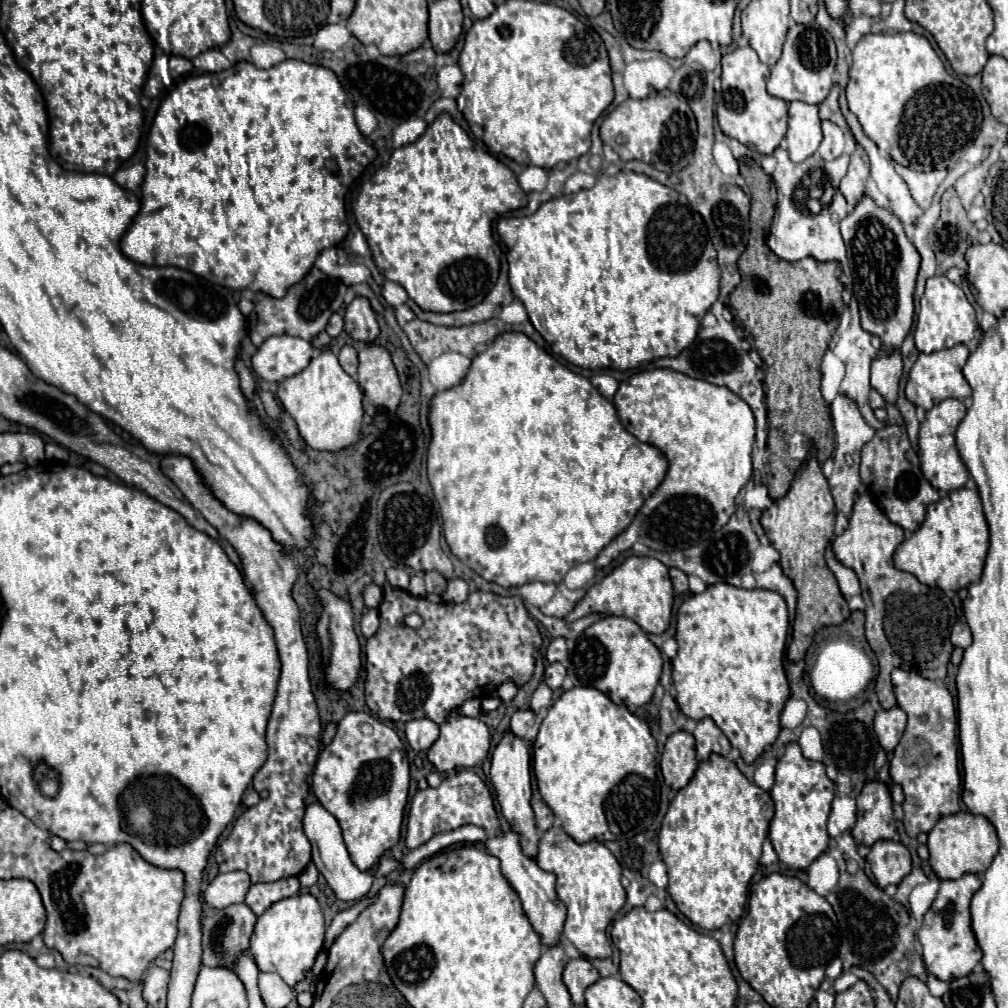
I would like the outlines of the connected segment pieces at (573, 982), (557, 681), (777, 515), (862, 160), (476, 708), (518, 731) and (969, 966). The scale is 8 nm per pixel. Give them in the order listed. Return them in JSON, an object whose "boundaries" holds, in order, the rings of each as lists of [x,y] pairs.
{"boundaries":[[[[576,958],[576,960],[568,960],[566,968],[564,968],[564,984],[568,986],[568,992],[572,994],[572,1002],[576,1006],[584,1004],[584,990],[594,984],[600,978],[598,970],[584,958]]],[[[548,664],[546,670],[544,670],[544,682],[552,688],[552,690],[558,690],[562,686],[562,680],[566,676],[566,668],[562,664]]],[[[814,450],[810,456],[800,464],[796,476],[792,480],[792,488],[788,494],[774,502],[768,510],[764,510],[760,518],[762,528],[770,540],[770,544],[780,552],[780,566],[788,578],[792,578],[796,592],[798,592],[798,606],[796,618],[792,626],[792,642],[786,650],[786,658],[790,662],[798,662],[806,656],[808,646],[814,640],[814,634],[822,626],[838,626],[842,624],[848,614],[848,602],[842,596],[834,574],[828,570],[824,562],[824,550],[834,534],[834,520],[836,508],[828,488],[828,482],[820,470]]],[[[856,144],[856,150],[850,156],[848,174],[840,182],[840,192],[844,194],[844,198],[848,200],[850,206],[854,206],[860,200],[860,196],[864,194],[864,190],[866,190],[864,184],[866,184],[868,172],[870,172],[868,156],[864,154],[864,148]]],[[[468,700],[468,702],[464,702],[460,708],[456,708],[454,712],[456,712],[456,714],[462,714],[462,716],[472,716],[472,718],[476,718],[476,716],[480,716],[480,700]]],[[[516,710],[510,718],[510,732],[530,746],[538,733],[537,716],[532,710]]],[[[964,874],[958,880],[944,880],[934,904],[924,914],[924,922],[916,932],[916,938],[922,946],[924,966],[928,974],[936,976],[938,980],[952,982],[952,978],[962,978],[964,974],[970,974],[982,958],[982,950],[978,948],[970,928],[970,900],[978,888],[980,878],[976,874]]]]}

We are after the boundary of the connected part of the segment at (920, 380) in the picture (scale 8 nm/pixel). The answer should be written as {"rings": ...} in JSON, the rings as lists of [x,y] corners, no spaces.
{"rings":[[[958,344],[954,348],[948,350],[940,350],[940,352],[932,352],[932,354],[920,354],[918,360],[914,362],[910,374],[908,374],[908,382],[904,388],[906,398],[914,404],[920,406],[924,410],[930,410],[934,404],[946,400],[946,398],[956,398],[956,400],[964,400],[970,396],[970,386],[962,374],[962,368],[966,364],[970,356],[970,350],[964,344]]]}

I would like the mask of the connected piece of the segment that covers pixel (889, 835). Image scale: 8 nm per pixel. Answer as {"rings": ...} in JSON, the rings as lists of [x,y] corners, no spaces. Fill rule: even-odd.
{"rings":[[[868,782],[858,802],[858,816],[852,836],[858,844],[872,846],[878,840],[892,840],[896,834],[896,820],[892,814],[892,798],[882,782]]]}

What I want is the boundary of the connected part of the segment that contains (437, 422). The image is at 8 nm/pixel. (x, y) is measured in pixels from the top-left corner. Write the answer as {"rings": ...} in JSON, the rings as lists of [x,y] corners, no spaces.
{"rings":[[[504,332],[500,338],[496,338],[492,344],[486,346],[484,352],[476,354],[472,358],[472,366],[466,374],[466,378],[444,392],[434,394],[428,408],[428,424],[430,424],[430,444],[426,454],[426,466],[428,466],[428,480],[432,484],[434,496],[440,504],[442,512],[442,528],[446,536],[446,544],[450,546],[452,554],[464,562],[468,568],[472,568],[476,574],[480,574],[488,582],[496,582],[502,588],[522,586],[526,582],[562,582],[566,572],[582,562],[594,560],[598,552],[616,538],[636,516],[644,500],[658,488],[658,484],[664,480],[664,474],[668,470],[666,456],[652,444],[640,442],[636,436],[628,434],[624,426],[618,420],[616,408],[610,400],[606,400],[592,384],[580,374],[574,374],[564,364],[560,364],[556,358],[552,358],[546,350],[542,350],[534,340],[530,340],[522,332]]]}

